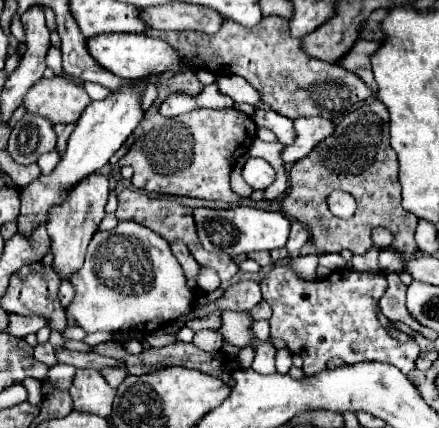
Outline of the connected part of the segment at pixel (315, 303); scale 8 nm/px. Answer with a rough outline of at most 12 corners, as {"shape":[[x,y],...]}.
{"shape":[[284,264],[260,282],[270,336],[304,374],[386,362],[410,374],[416,342],[376,318],[384,274],[306,282]]}

